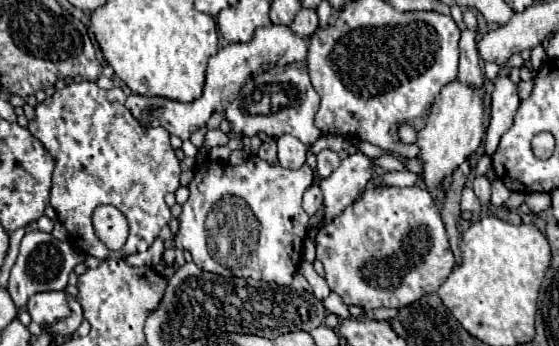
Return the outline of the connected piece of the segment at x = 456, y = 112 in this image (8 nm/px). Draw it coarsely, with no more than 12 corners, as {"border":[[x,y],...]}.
{"border":[[444,86],[418,132],[428,190],[484,136],[482,96]]}

